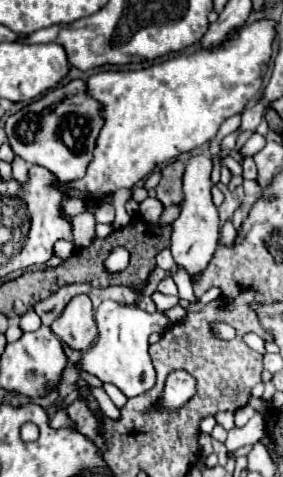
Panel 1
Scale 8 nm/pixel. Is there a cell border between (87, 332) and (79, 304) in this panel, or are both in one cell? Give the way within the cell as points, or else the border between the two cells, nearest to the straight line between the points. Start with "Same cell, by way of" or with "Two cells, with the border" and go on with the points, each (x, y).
Same cell, by way of (80, 320)

